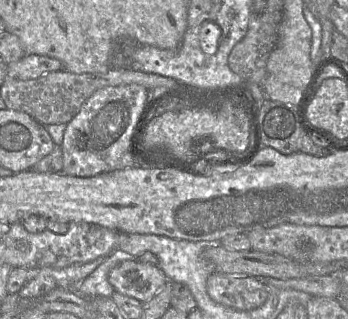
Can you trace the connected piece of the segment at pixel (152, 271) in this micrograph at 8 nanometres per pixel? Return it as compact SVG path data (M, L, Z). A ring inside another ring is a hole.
M137 259L124 261L109 273L114 290L144 303L155 296L169 280L158 265Z

